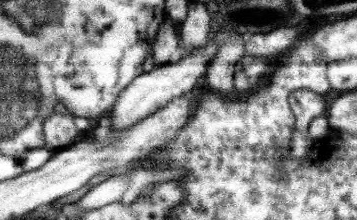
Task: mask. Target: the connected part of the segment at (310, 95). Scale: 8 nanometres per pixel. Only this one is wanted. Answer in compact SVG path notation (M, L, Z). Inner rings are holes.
M308 89L294 90L294 92L290 93L290 108L296 114L296 128L305 136L312 136L311 132L308 133L312 119L326 114L329 101L324 95Z

